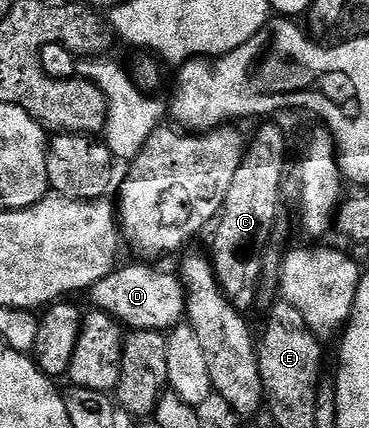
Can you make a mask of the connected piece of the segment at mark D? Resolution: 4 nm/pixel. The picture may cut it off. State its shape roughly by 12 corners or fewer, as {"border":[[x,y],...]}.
{"border":[[125,265],[87,291],[94,310],[132,331],[185,317],[176,272]]}

